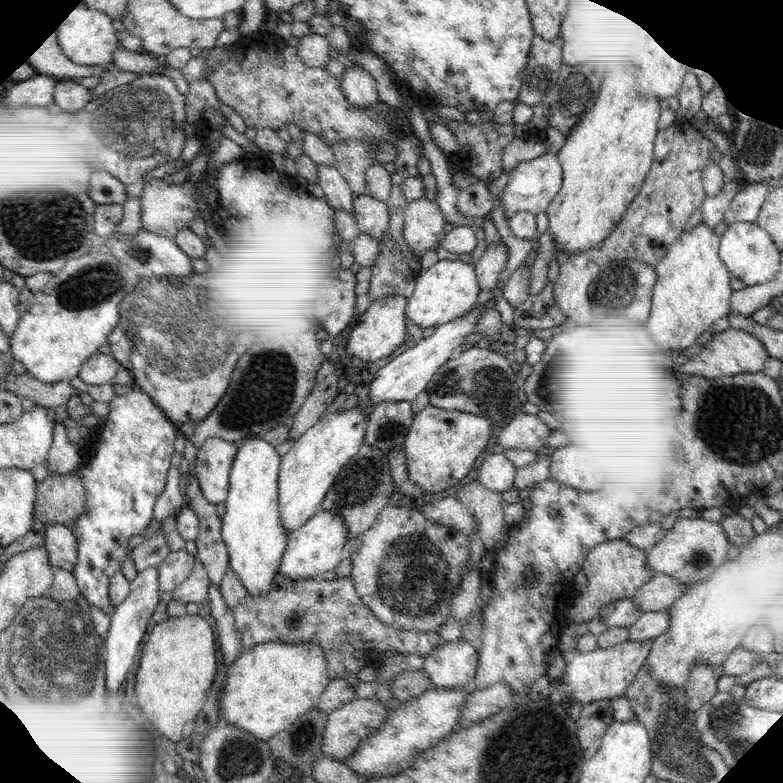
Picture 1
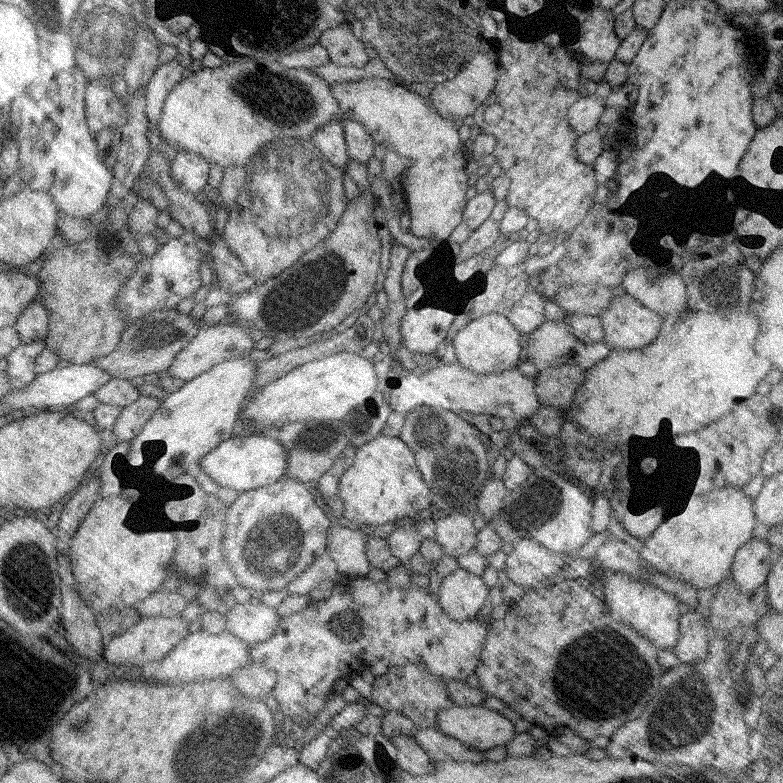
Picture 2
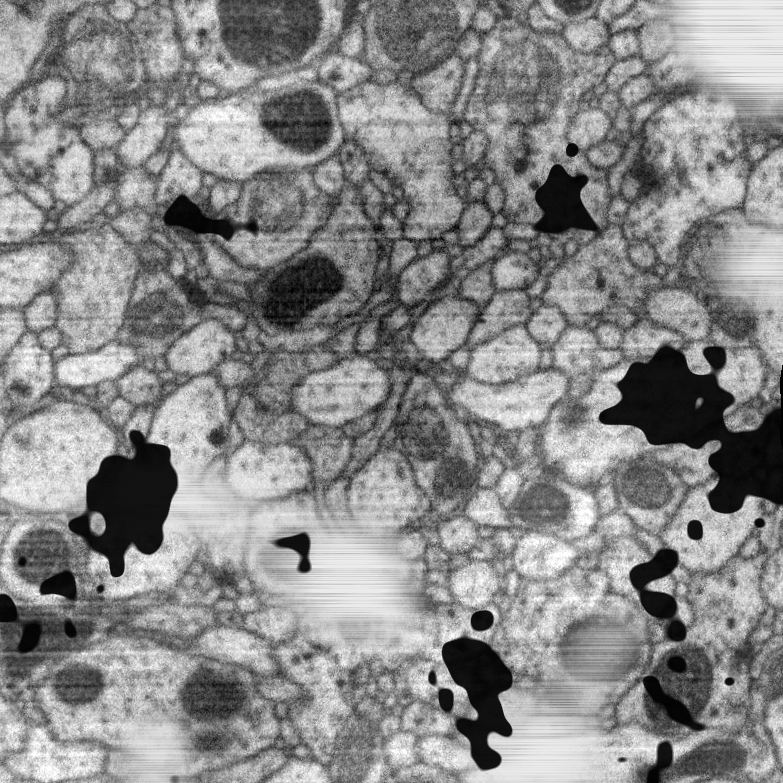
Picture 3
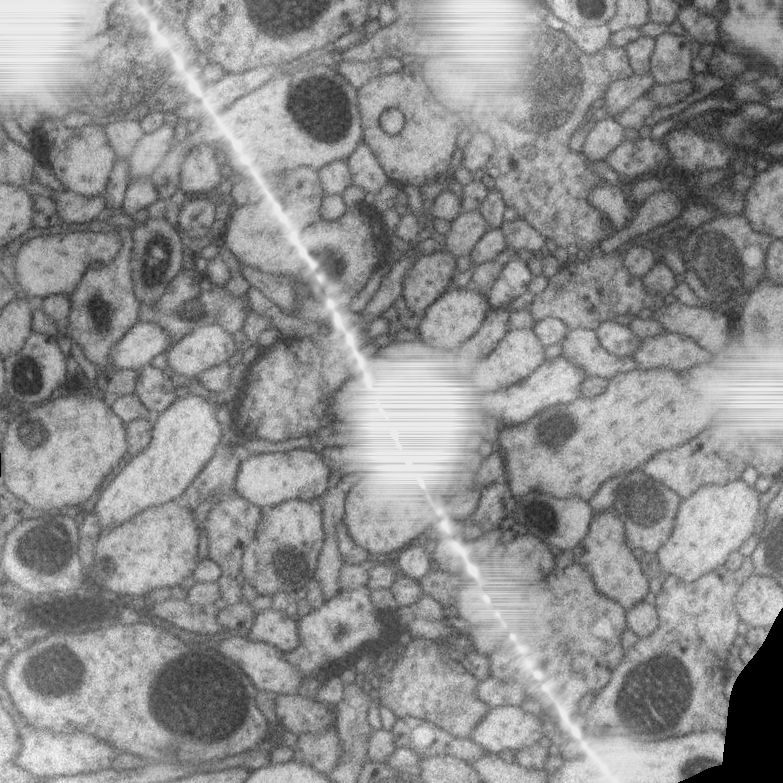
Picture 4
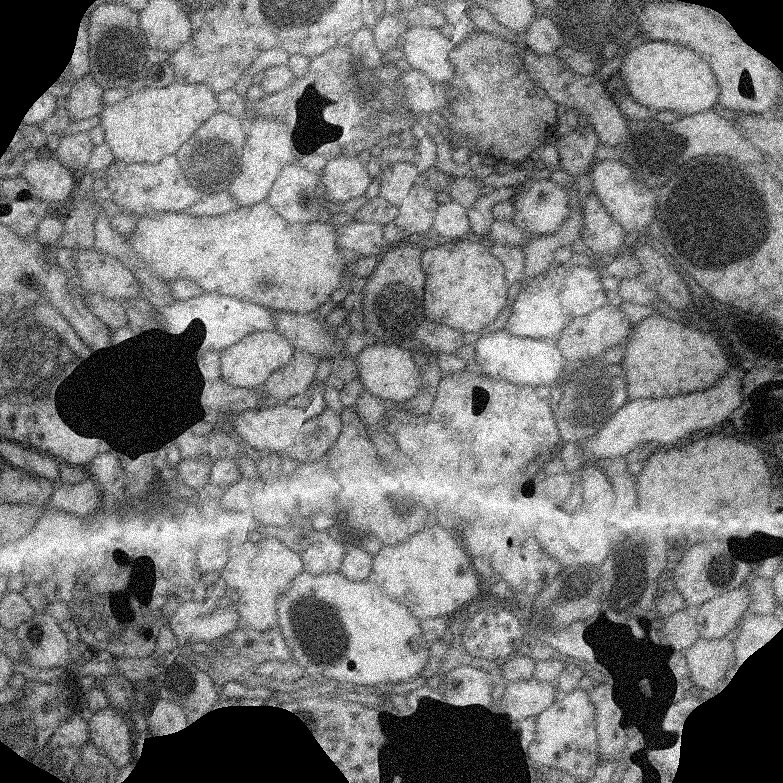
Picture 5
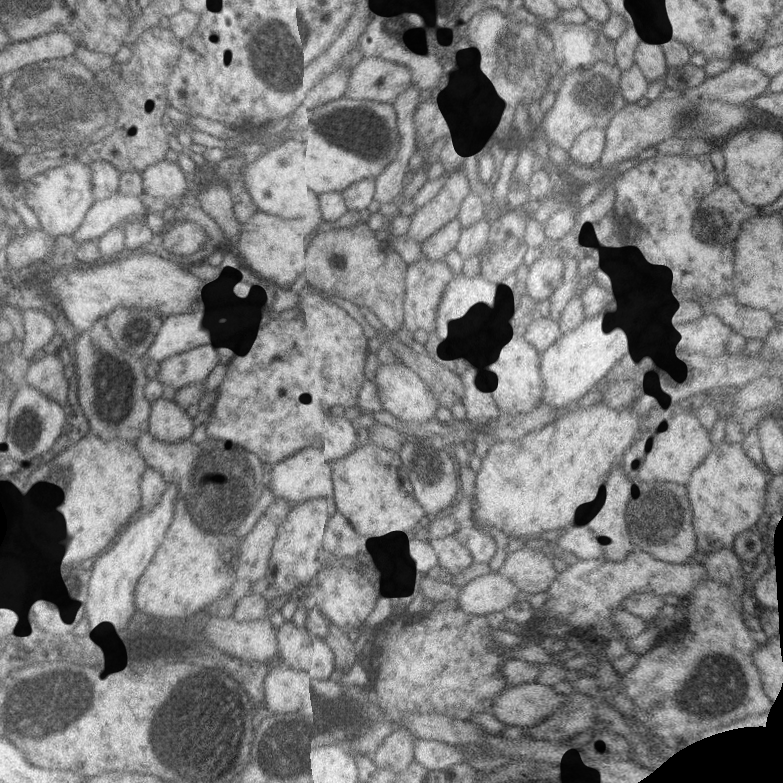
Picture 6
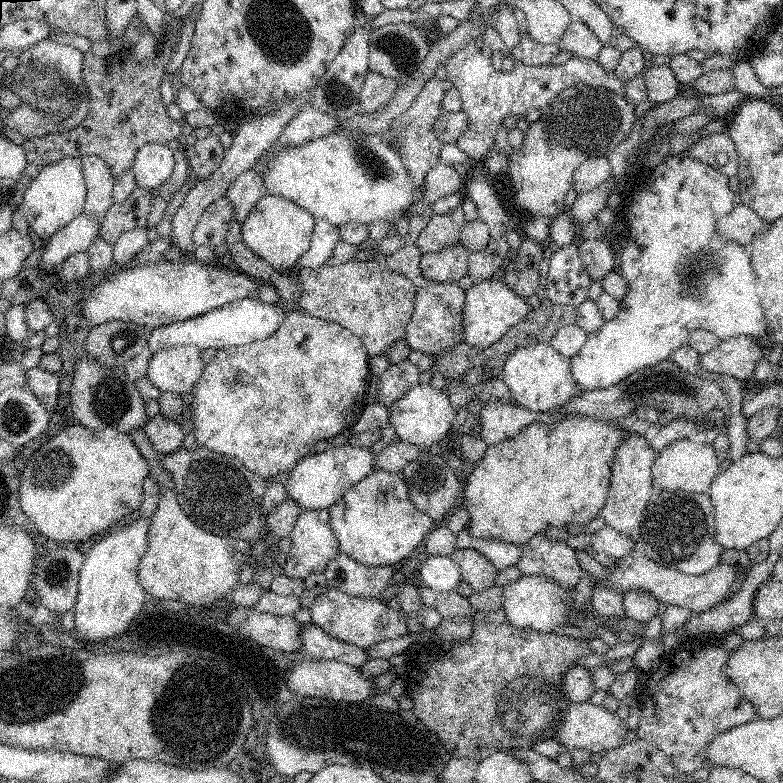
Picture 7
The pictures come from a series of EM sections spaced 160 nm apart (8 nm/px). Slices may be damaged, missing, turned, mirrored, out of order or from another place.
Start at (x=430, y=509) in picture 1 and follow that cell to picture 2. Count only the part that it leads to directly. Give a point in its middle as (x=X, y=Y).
(x=347, y=546)

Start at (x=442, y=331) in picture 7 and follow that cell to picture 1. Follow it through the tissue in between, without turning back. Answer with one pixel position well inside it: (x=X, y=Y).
(x=334, y=296)

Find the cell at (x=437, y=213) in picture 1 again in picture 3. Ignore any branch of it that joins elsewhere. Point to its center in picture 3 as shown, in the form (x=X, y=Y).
(x=508, y=309)

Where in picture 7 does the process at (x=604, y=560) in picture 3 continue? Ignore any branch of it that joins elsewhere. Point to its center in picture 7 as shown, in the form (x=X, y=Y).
(x=631, y=489)

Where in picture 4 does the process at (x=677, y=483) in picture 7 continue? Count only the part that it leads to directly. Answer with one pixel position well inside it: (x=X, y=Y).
(x=719, y=455)

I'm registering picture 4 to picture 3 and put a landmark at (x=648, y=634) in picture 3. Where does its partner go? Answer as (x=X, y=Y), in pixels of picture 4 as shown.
(x=626, y=641)

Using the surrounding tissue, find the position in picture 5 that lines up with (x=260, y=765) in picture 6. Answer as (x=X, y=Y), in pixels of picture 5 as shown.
(x=687, y=150)

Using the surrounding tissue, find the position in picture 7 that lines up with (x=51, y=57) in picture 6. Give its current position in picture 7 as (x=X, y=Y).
(x=54, y=34)

